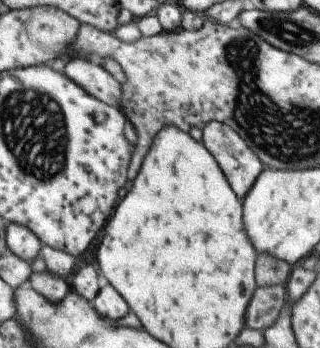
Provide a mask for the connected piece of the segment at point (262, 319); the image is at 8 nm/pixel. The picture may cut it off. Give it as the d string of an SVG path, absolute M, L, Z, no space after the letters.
M281 285L256 289L244 313L244 327L261 331L270 327L279 316L286 300L287 293Z

